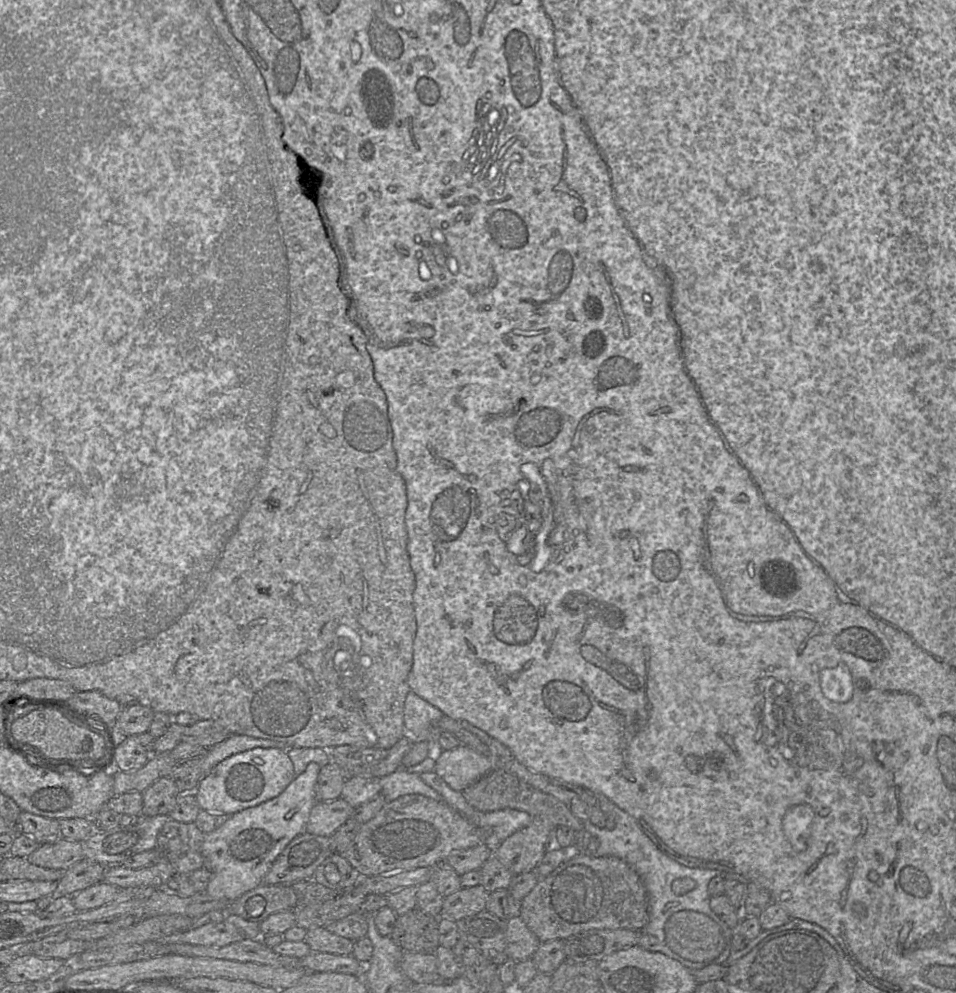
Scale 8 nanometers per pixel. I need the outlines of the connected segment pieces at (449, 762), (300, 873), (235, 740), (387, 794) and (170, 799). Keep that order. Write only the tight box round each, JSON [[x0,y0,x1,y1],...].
[[434,745,493,792],[263,832,332,885],[203,735,285,777],[381,768,444,803],[140,777,181,816]]

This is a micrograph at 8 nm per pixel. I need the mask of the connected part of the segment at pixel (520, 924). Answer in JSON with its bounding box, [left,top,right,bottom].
[506,917,541,962]

